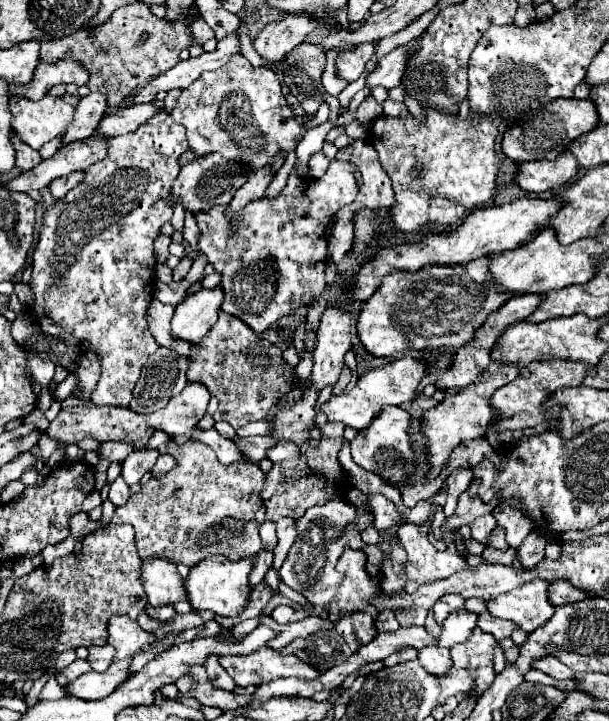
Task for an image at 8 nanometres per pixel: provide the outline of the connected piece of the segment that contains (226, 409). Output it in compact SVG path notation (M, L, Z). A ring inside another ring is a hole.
M219 310L217 324L201 340L193 342L193 346L191 346L191 364L187 370L187 380L205 384L207 390L211 392L211 396L215 396L219 400L219 408L213 414L215 420L227 420L233 428L239 428L253 420L267 418L267 414L273 410L273 406L277 402L281 402L281 398L285 394L291 392L291 386L295 382L293 366L287 366L283 362L281 352L283 350L279 346L273 346L267 340L261 340L259 334L253 334L253 330L247 324L241 324L241 320L237 320L235 316L229 316L223 310Z

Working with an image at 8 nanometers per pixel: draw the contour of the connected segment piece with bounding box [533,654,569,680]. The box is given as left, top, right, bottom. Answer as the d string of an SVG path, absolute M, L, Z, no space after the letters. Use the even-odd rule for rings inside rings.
M543 656L543 658L539 658L539 660L535 660L533 662L533 668L535 670L541 670L541 672L545 672L547 676L551 676L551 678L557 678L557 680L563 680L563 670L569 670L569 668L565 668L555 656Z

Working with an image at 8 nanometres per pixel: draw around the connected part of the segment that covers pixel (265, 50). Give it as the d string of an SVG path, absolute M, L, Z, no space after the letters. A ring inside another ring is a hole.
M283 14L279 20L267 24L261 34L253 40L257 54L269 62L279 62L297 44L303 42L305 34L315 30L319 24L311 14Z

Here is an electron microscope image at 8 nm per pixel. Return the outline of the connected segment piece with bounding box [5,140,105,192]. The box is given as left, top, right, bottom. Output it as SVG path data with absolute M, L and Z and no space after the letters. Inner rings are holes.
M85 140L85 142L71 142L57 150L57 154L49 160L37 164L37 168L21 174L19 178L7 182L9 190L29 192L41 190L51 184L51 180L67 176L77 170L85 170L89 164L95 164L105 156L105 140Z

